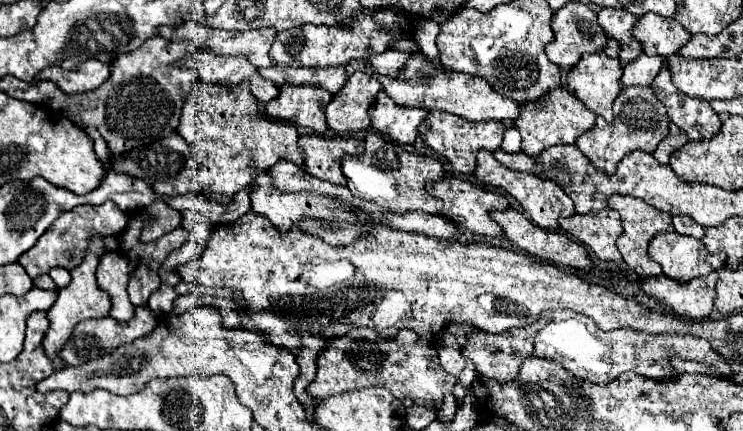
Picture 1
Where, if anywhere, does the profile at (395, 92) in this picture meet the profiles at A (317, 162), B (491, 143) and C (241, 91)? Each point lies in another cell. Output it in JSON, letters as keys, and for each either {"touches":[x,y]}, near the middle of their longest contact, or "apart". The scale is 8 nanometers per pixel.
{"A":"apart","B":{"touches":[463,117]},"C":"apart"}

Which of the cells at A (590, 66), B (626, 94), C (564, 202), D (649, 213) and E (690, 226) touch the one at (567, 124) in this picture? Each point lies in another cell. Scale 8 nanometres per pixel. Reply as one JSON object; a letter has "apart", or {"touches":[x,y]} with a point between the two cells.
{"A":{"touches":[581,101]},"B":{"touches":[587,131]},"C":"apart","D":"apart","E":"apart"}

